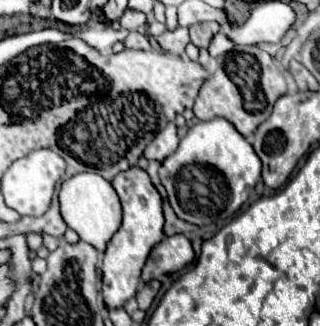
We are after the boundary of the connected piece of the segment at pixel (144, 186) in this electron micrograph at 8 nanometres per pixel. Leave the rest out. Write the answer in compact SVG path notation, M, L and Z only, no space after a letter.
M132 167L112 179L112 185L120 197L122 209L124 209L124 219L122 227L116 231L116 235L110 239L108 249L104 253L104 263L102 263L102 297L108 309L120 309L126 305L128 299L136 295L136 287L140 281L142 267L148 259L148 253L152 251L154 245L158 245L164 239L162 225L164 225L164 215L162 215L162 199L160 193L154 189L150 183L150 177L146 171L140 167Z

